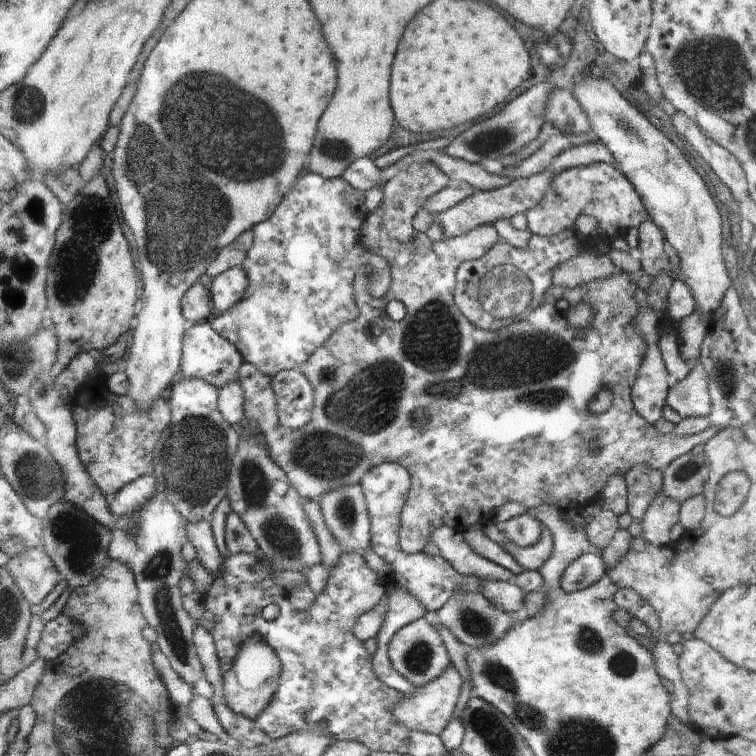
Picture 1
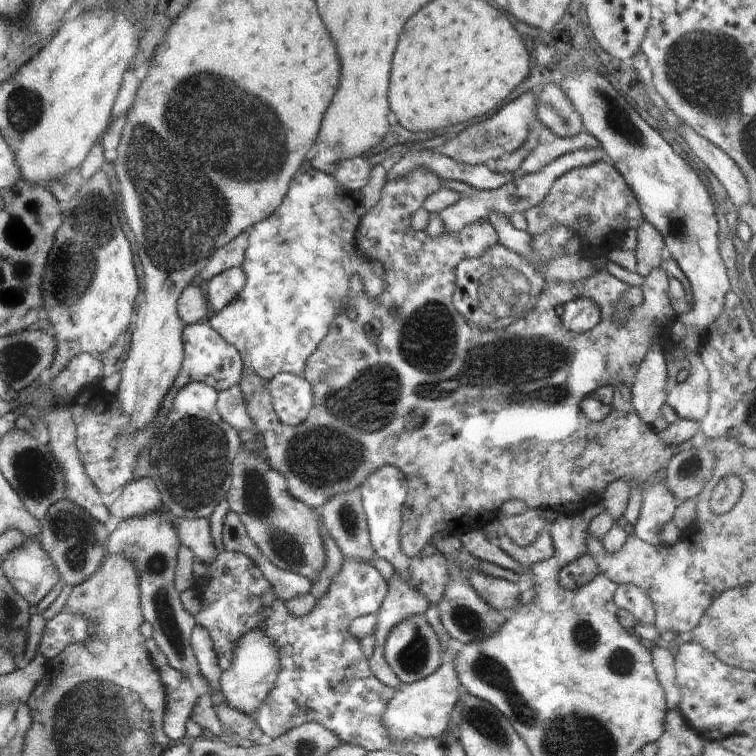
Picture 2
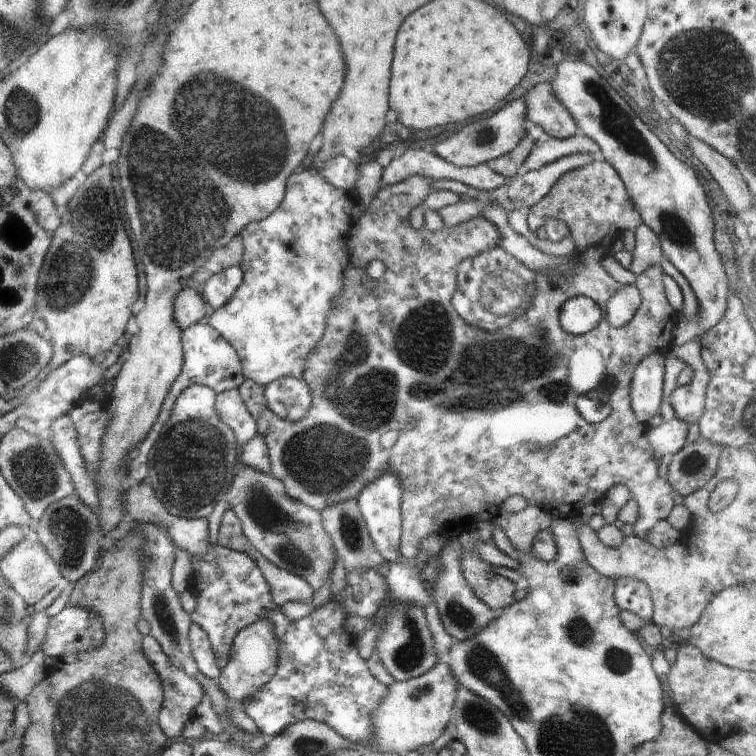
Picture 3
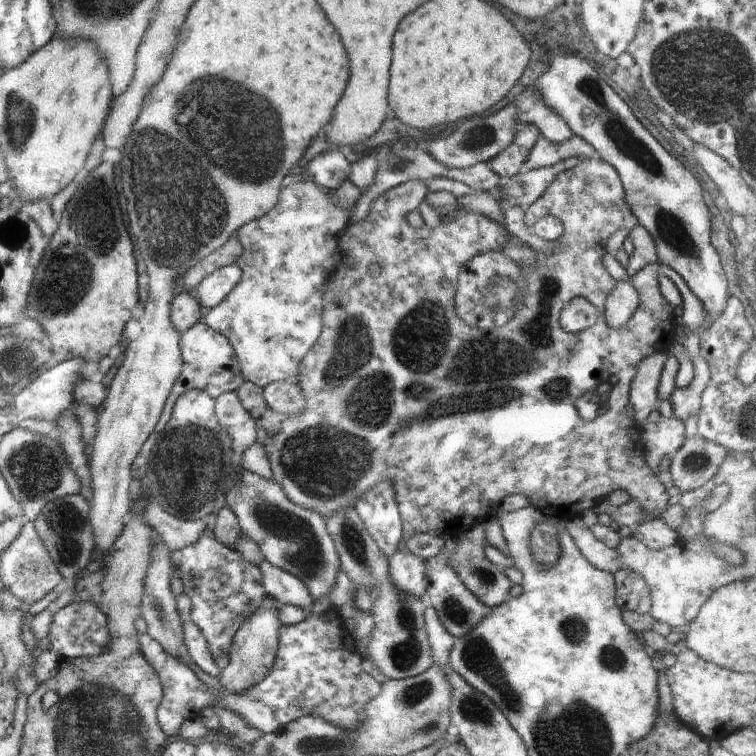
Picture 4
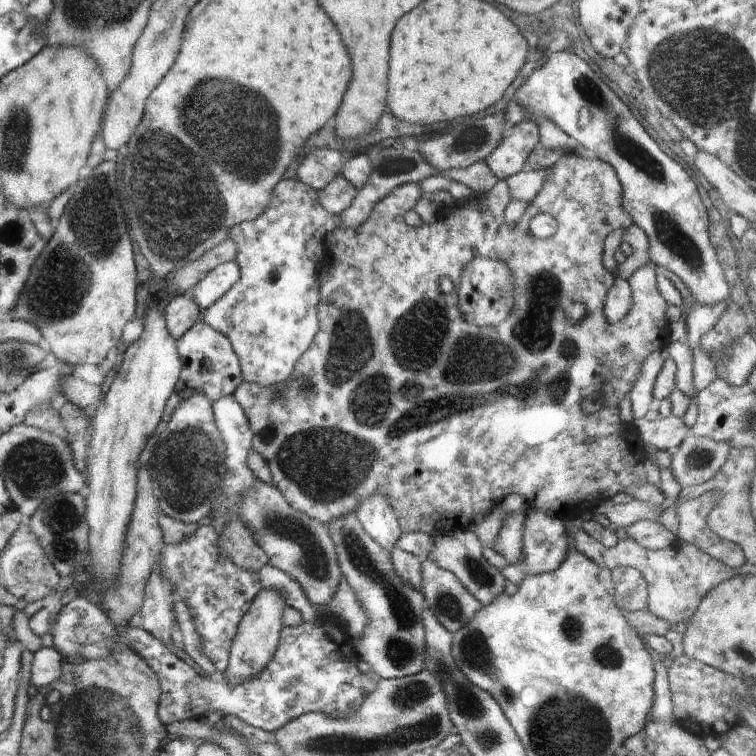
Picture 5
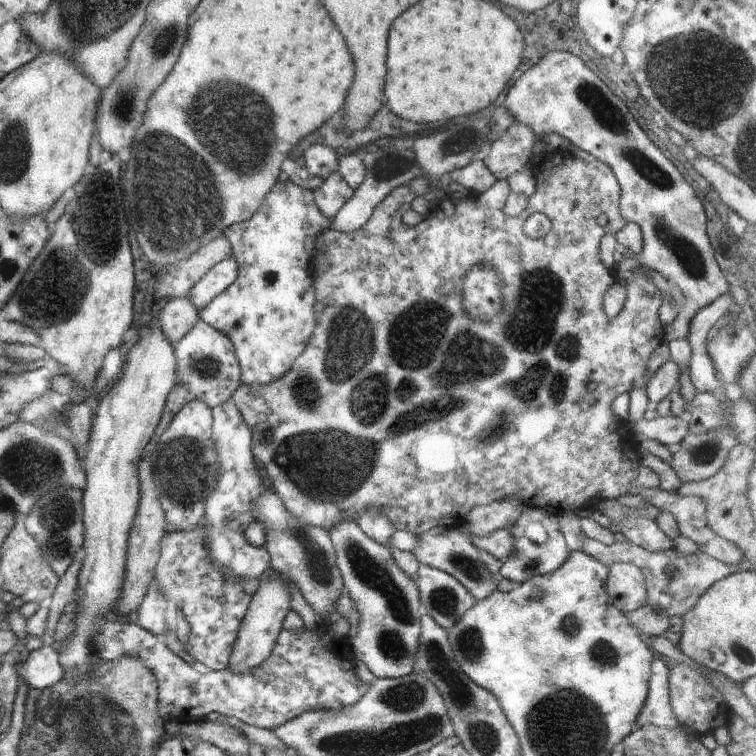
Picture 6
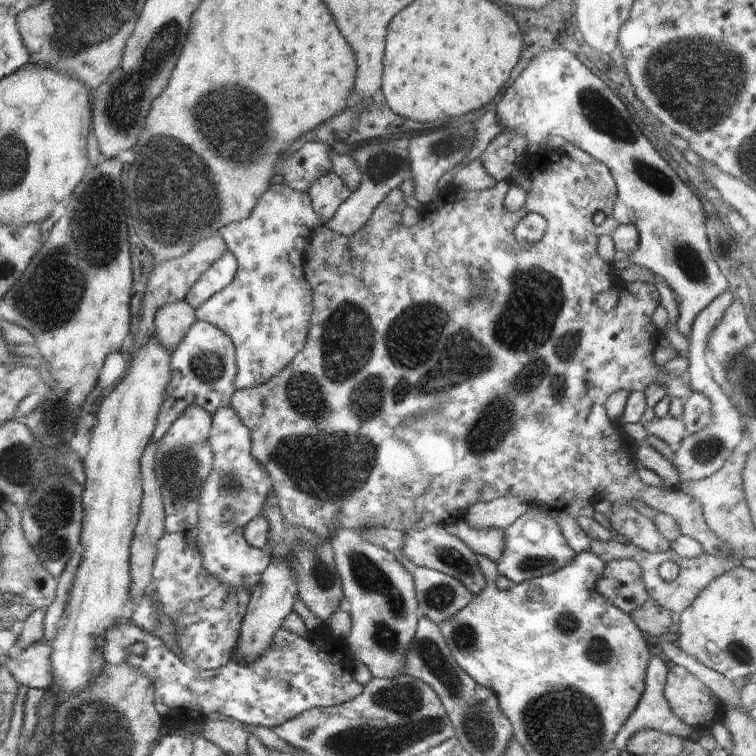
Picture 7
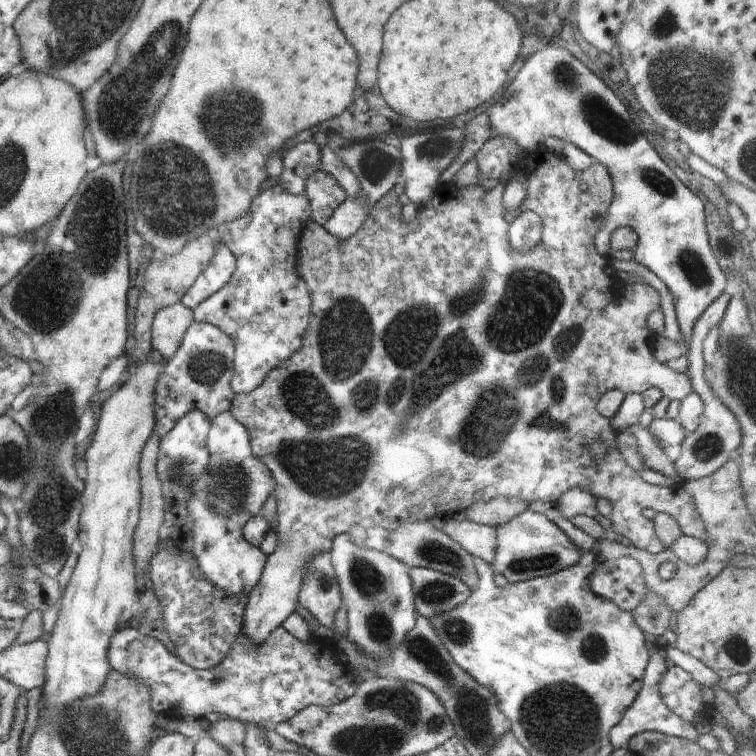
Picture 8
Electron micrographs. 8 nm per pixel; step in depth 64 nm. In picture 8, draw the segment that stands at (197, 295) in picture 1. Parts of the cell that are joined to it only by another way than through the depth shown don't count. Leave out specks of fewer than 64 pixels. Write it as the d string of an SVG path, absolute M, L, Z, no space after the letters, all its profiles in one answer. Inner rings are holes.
M182 303L160 309L153 318L151 345L164 361L174 356L188 326L194 321L193 310Z

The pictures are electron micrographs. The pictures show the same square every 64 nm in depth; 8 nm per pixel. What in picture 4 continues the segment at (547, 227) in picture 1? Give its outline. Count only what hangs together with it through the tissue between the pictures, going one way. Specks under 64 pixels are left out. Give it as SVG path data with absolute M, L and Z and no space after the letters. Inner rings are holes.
M595 158L591 159L582 159L582 162L580 164L576 164L574 168L571 168L570 170L566 170L566 172L560 172L560 174L556 175L556 178L552 181L552 184L546 188L546 192L538 199L534 204L531 204L529 207L525 209L525 219L524 222L527 227L531 227L540 219L540 218L546 218L548 215L555 216L557 219L561 220L561 223L564 224L564 234L560 236L560 250L558 252L554 252L554 254L544 254L543 252L538 251L538 256L540 256L540 260L538 262L534 262L534 264L530 264L530 266L523 266L522 267L522 274L526 276L524 279L525 282L525 288L526 288L526 294L524 294L524 302L522 303L522 308L516 312L514 315L514 318L510 320L510 322L506 322L504 326L501 326L498 328L498 330L494 329L494 340L502 340L502 342L486 342L484 340L484 332L479 329L478 327L471 327L468 326L463 320L460 320L460 317L458 314L456 314L456 307L454 306L454 296L456 294L457 289L457 278L458 274L460 272L460 268L468 262L468 260L472 260L476 255L484 254L486 252L501 252L502 248L508 244L508 238L510 238L511 234L509 233L509 230L505 227L503 224L498 224L498 222L494 222L494 220L490 220L487 216L484 216L482 213L475 213L475 212L468 212L466 216L462 216L461 218L458 218L454 222L450 224L446 224L441 222L440 226L438 228L428 228L426 226L422 228L415 228L412 227L412 224L408 223L408 220L406 219L406 216L408 216L408 213L410 210L417 208L417 205L421 203L421 201L425 200L425 193L426 193L426 187L423 181L420 180L408 180L408 182L399 184L398 186L395 186L394 188L391 188L390 190L387 190L384 192L384 194L380 194L380 196L376 196L374 200L372 200L372 204L370 204L370 210L368 212L368 216L362 220L358 220L358 222L354 223L352 222L350 225L348 225L344 231L342 231L338 235L338 246L340 246L340 253L342 258L340 258L340 264L338 264L338 268L336 268L336 272L332 274L332 280L328 282L328 288L326 288L326 292L324 292L324 308L322 308L322 332L320 333L320 336L318 337L318 340L316 341L316 344L310 348L308 352L304 355L304 358L302 359L302 362L300 362L300 366L298 367L298 376L300 378L297 380L298 386L302 388L302 392L304 392L304 395L306 396L306 406L304 407L304 410L300 412L300 414L280 414L280 412L276 412L276 410L272 410L270 406L267 405L267 403L264 400L264 389L262 389L259 386L256 386L253 382L250 381L244 381L242 383L242 386L238 388L238 390L235 390L236 395L238 396L238 400L240 400L242 406L248 411L248 414L256 420L256 432L257 432L257 441L264 450L267 452L268 460L270 461L270 466L273 474L273 479L276 480L278 484L280 484L280 488L284 491L284 494L288 496L288 500L292 500L294 504L298 504L298 506L302 506L302 508L308 508L308 510L312 510L314 512L318 512L320 516L323 516L324 519L326 519L326 516L330 516L334 514L334 512L338 512L338 510L342 510L342 508L346 508L346 506L355 506L357 500L364 494L364 492L368 492L374 484L378 484L379 482L382 482L382 480L388 480L388 482L392 482L392 486L394 486L394 490L396 490L396 506L398 506L398 512L400 514L400 518L404 527L403 530L403 536L402 536L402 542L406 542L408 538L412 538L412 536L416 536L416 534L424 534L424 533L438 533L440 535L451 535L453 537L460 537L463 534L466 534L470 529L472 529L478 522L487 520L488 518L494 517L498 514L498 507L500 506L501 502L504 500L504 497L510 496L510 495L522 495L525 496L529 502L530 505L534 506L534 508L537 508L540 510L540 512L546 514L548 517L551 517L552 519L561 518L562 512L568 512L568 508L572 508L572 505L578 505L578 504L584 504L584 508L592 509L592 504L600 504L600 500L604 500L604 496L608 496L610 492L614 492L615 490L625 490L628 492L628 494L631 496L632 499L634 499L636 502L639 502L643 508L646 508L648 512L650 512L650 506L652 506L652 519L658 519L666 512L666 509L669 505L669 498L670 495L668 494L668 490L664 488L664 484L660 482L659 478L654 476L654 472L650 469L650 466L648 466L648 462L645 460L645 446L644 442L641 439L642 435L642 428L639 428L633 418L630 418L628 414L626 414L626 405L629 403L629 392L631 389L631 384L633 381L633 378L636 376L636 370L638 370L638 366L646 356L650 356L651 354L659 352L661 349L659 348L658 344L660 340L662 340L663 332L665 330L665 319L671 317L671 309L668 304L668 301L662 296L662 293L660 292L660 286L658 282L658 276L659 276L659 263L652 263L650 266L646 266L643 268L642 271L640 271L638 274L634 276L630 281L637 289L637 292L639 294L640 298L640 304L638 304L638 308L636 308L636 312L632 315L632 317L628 320L628 323L626 326L624 326L621 329L610 327L606 323L606 319L604 318L604 311L603 311L603 305L604 301L606 300L606 297L612 290L614 290L614 287L616 286L617 281L606 272L606 268L604 268L602 258L606 256L607 252L607 243L609 242L610 236L614 234L616 231L621 232L629 232L631 231L635 226L639 225L639 222L632 214L632 210L630 210L628 206L628 202L626 201L626 194L624 192L623 184L620 180L620 177L618 176L618 173L616 170L614 170L614 167L611 164L608 164L608 162L603 161L602 159L596 160ZM372 264L378 264L380 266L380 274L378 276L372 276L370 274L370 266ZM446 278L449 282L448 286L444 288L442 286L442 279ZM358 298L360 298L360 304L358 304ZM573 298L586 298L594 308L598 308L598 320L590 326L590 328L586 328L584 332L580 332L580 334L572 334L571 332L566 332L562 326L560 326L559 316L562 312L562 307L566 302L569 300L572 300ZM370 334L370 336L368 336ZM508 348L508 350L506 350ZM566 376L566 378L564 378ZM601 383L611 383L612 385L612 392L610 392L609 395L609 406L608 410L604 412L604 414L598 416L597 418L594 418L592 421L585 420L580 416L578 413L578 410L576 410L576 400L580 398L582 395L586 394L589 395L592 391L594 391L598 385ZM490 386L492 386L492 396L490 396L490 410L484 410L484 416L480 416L480 410L478 410L478 404L482 404L484 402L484 398L488 398L488 392L490 392ZM418 392L418 394L416 394ZM440 398L444 398L444 402L438 402ZM448 398L452 398L452 402L448 402ZM496 398L496 400L494 400ZM502 398L510 398L508 402L504 402ZM556 402L556 404L554 404ZM476 404L476 406L474 406ZM476 412L476 414L474 414Z

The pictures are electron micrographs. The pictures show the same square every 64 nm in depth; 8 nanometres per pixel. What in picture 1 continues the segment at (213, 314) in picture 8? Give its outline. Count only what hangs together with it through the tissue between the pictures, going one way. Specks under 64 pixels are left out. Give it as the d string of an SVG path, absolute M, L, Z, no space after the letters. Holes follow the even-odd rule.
M313 172L300 176L272 216L251 228L253 243L242 266L248 276L248 288L236 306L209 319L212 328L232 343L245 362L254 364L268 377L274 377L280 370L302 372L304 362L336 328L354 322L360 316L354 293L358 268L368 264L374 270L370 280L372 296L382 298L390 290L392 280L388 262L360 244L360 230L368 213L364 191L352 188L341 178L327 179Z

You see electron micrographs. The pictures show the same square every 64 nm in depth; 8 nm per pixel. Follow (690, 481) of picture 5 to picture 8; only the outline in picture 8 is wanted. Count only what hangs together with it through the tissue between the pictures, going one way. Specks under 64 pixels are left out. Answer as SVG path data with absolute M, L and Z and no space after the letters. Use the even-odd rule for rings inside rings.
M722 293L706 310L704 314L696 320L690 344L688 344L687 358L690 366L687 370L688 378L690 378L691 387L694 393L700 396L700 400L704 402L704 412L700 416L700 424L692 434L687 435L681 444L681 454L677 460L674 461L674 466L680 480L696 480L703 479L716 472L725 462L730 460L730 454L734 450L738 450L742 440L742 430L736 416L732 414L732 410L726 406L718 398L718 394L710 388L707 378L707 367L704 362L703 344L704 339L708 336L711 328L719 326L722 320L724 311L728 306L731 296L728 293Z

